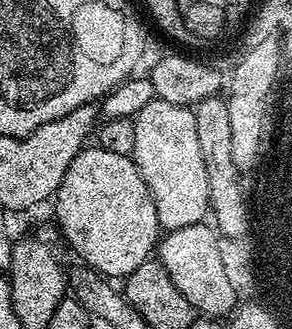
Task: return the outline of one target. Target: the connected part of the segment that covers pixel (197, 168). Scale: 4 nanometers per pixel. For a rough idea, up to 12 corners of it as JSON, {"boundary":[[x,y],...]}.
{"boundary":[[156,99],[133,120],[133,160],[160,230],[211,200],[194,112]]}

